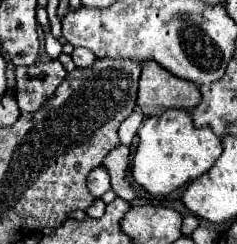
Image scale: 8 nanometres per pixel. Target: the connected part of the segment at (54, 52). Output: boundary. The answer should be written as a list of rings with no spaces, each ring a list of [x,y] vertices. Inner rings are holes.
[[[51,31],[45,34],[45,50],[51,59],[57,59],[62,53],[63,45],[56,39]]]

